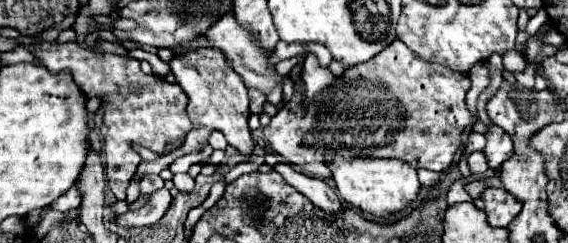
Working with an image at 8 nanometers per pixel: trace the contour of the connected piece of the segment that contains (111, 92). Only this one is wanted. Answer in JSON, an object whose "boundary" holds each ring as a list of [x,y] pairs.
{"boundary":[[[43,41],[37,45],[25,45],[25,49],[29,49],[49,71],[63,71],[69,69],[73,73],[73,79],[77,81],[77,85],[83,89],[88,98],[97,97],[103,101],[105,105],[105,115],[103,121],[107,125],[107,135],[105,135],[105,173],[107,173],[107,181],[109,187],[113,191],[113,195],[117,199],[125,199],[125,189],[127,189],[131,179],[136,173],[137,167],[142,161],[141,156],[132,148],[132,143],[147,147],[151,151],[163,151],[165,145],[169,143],[169,139],[173,137],[183,137],[191,131],[191,121],[187,117],[187,95],[185,91],[181,91],[179,85],[171,85],[167,83],[163,77],[157,75],[145,75],[139,67],[139,61],[133,57],[119,57],[119,55],[97,55],[93,51],[87,51],[83,47],[79,47],[77,43],[57,43],[57,41]]]}

